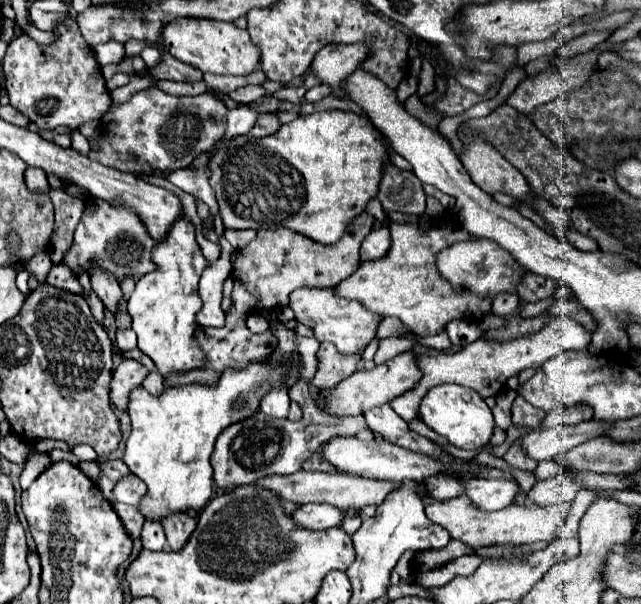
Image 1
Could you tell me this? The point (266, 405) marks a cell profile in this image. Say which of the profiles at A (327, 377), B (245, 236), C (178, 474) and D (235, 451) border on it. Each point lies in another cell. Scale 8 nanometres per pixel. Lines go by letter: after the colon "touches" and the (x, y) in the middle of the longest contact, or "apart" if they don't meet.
A: apart
B: apart
C: touches (270, 391)
D: touches (270, 416)

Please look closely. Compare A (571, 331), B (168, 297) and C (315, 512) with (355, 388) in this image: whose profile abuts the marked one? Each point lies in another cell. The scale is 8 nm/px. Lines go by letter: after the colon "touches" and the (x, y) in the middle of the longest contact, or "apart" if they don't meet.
A: touches (417, 380)
B: apart
C: apart

